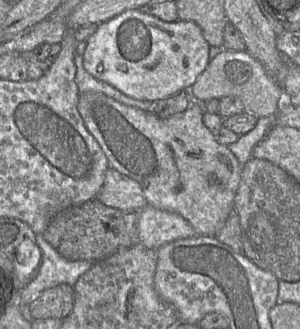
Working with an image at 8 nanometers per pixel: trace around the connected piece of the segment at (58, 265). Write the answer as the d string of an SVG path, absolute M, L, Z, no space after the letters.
M36 235L39 250L39 269L18 297L20 306L30 305L41 293L60 284L74 286L81 275L91 268L88 260L67 260L42 235Z

